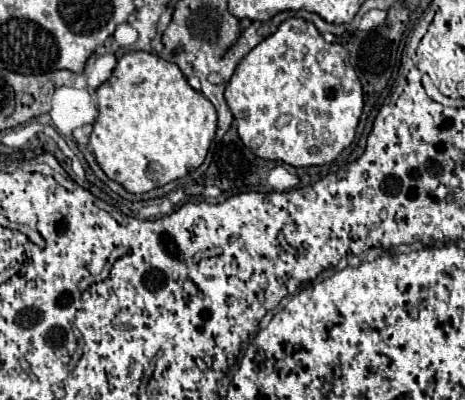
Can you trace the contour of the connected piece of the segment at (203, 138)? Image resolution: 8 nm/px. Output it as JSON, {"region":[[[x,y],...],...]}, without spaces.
{"region":[[[128,51],[118,59],[118,65],[110,79],[96,89],[98,119],[96,129],[90,135],[90,145],[102,171],[130,193],[146,193],[176,181],[190,171],[198,169],[208,153],[208,147],[216,135],[216,109],[198,91],[194,91],[176,63],[170,63],[158,55],[146,51]]]}

